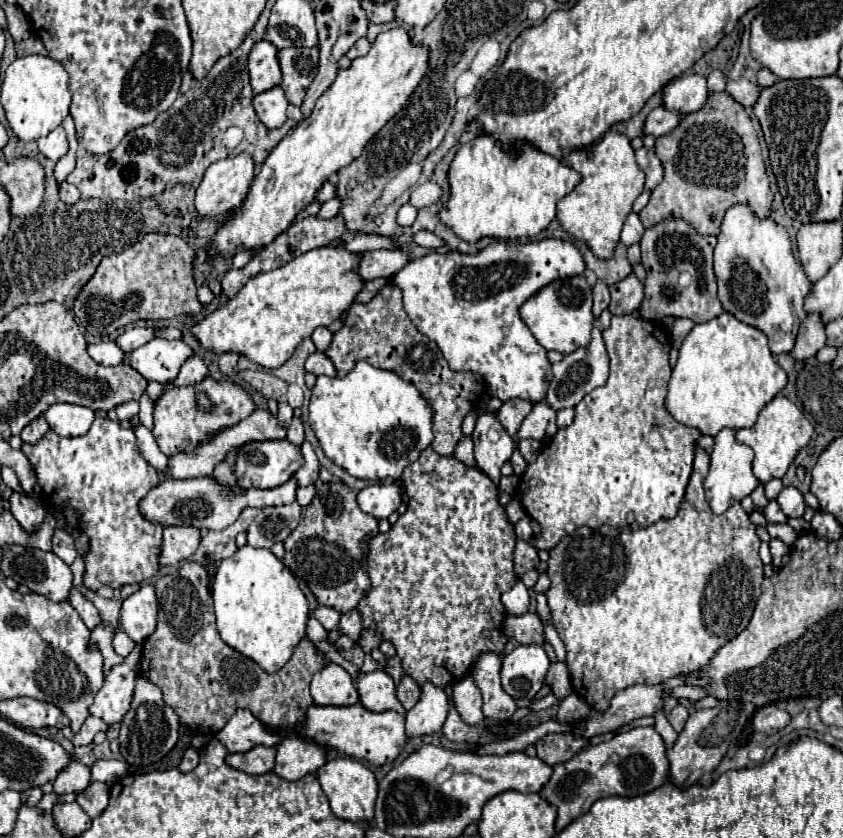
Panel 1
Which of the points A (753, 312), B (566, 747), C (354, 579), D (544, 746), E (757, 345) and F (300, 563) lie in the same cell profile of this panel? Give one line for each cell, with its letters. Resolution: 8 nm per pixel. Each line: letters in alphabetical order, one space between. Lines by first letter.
A
B D
C F
E

